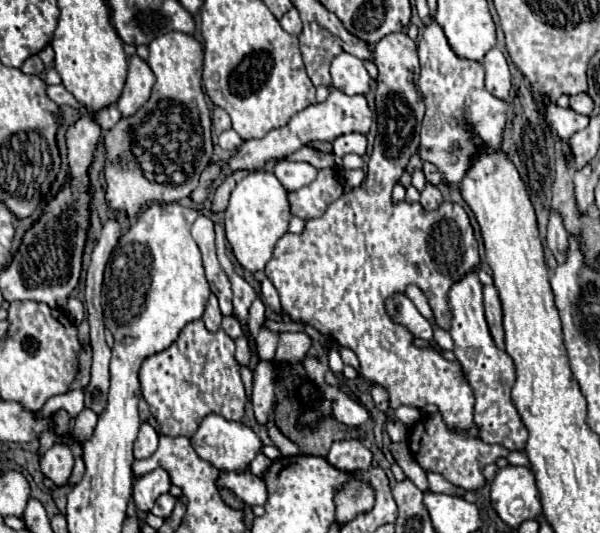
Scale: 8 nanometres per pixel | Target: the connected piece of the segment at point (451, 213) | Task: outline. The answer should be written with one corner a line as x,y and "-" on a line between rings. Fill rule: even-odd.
405,32
389,34
375,44
373,62
379,70
377,90
375,90
377,136
375,136
373,154
369,158
369,172
365,182
359,188
345,192
341,198
337,198
325,210
323,216
309,220
303,234
287,232
277,242
273,256
265,266
265,274
277,288
283,310
295,322
309,324
323,334
333,334
333,338
339,344
355,350
361,364
361,378
387,390
389,408
395,410
399,406
413,406
421,410
427,404
435,404
449,430
459,434
465,432
477,438
479,428
473,422
475,398
463,374
463,368
457,362
447,362
443,356
439,356
433,350
413,346
411,344
413,334
407,328
401,328
401,324
393,324
393,320
389,320
385,312
385,300
389,298
389,294
403,292
407,284
415,284
425,292
437,324
449,330
451,316
449,316
447,292
457,280
461,280
461,276
465,276
465,272
471,272
473,268
479,266
479,252
469,218
459,204
443,202
437,210
425,212
419,204
391,202
391,190
395,182
403,174
409,158
419,148
419,130
425,114
425,104
415,84
419,72
417,44

